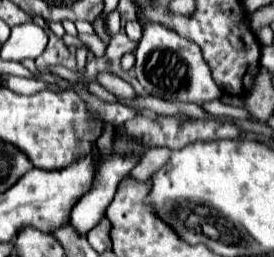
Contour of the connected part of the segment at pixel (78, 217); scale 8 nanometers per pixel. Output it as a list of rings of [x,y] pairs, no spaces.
[[[106,121],[106,123],[104,123],[104,129],[102,129],[102,135],[100,135],[98,141],[96,141],[98,147],[100,147],[100,151],[102,151],[102,161],[100,161],[100,165],[98,165],[98,169],[96,169],[96,177],[94,177],[92,189],[90,189],[90,193],[86,193],[86,195],[74,205],[72,215],[70,215],[72,225],[74,225],[80,233],[88,233],[88,231],[104,217],[104,213],[106,213],[106,209],[108,209],[108,205],[110,205],[110,201],[112,201],[112,197],[114,197],[114,193],[116,193],[118,183],[120,183],[120,181],[138,165],[138,161],[140,161],[137,157],[120,157],[116,155],[112,143],[110,143],[110,139],[112,139],[112,129],[114,129],[114,125]]]

